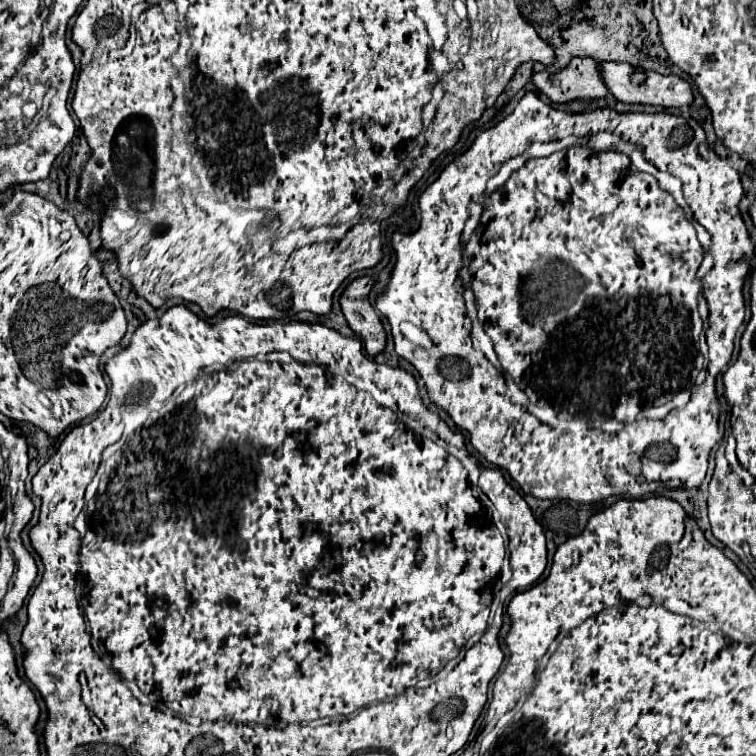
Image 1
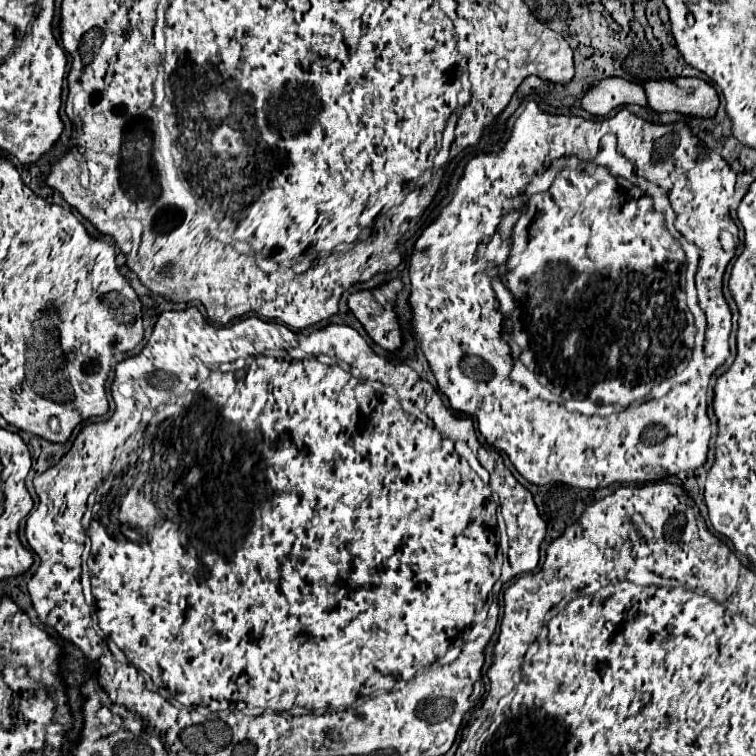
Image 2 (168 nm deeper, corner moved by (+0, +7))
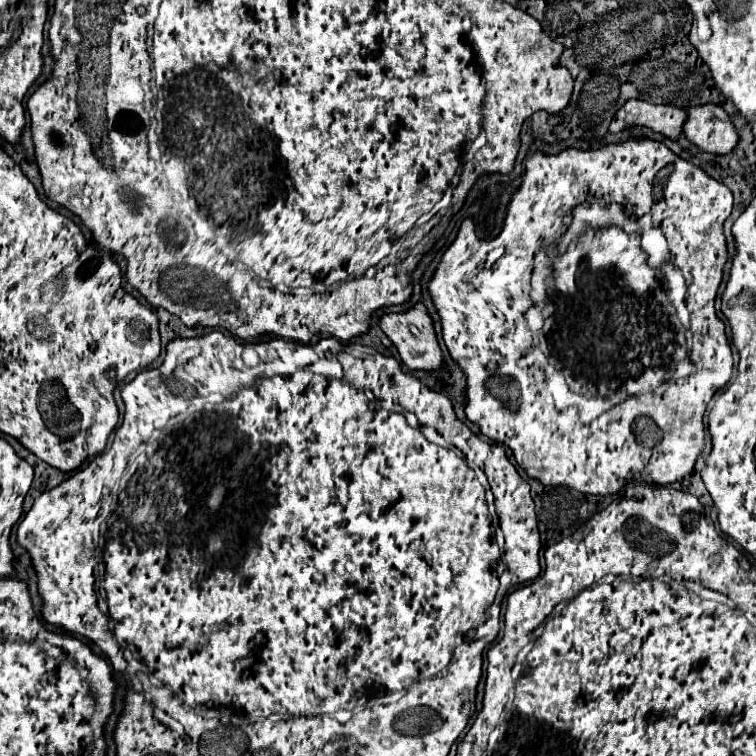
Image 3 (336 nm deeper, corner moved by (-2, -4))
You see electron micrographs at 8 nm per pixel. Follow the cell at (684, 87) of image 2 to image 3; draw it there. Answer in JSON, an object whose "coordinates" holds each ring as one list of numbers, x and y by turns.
{"coordinates":[[707,103,703,107,687,109,687,113,689,113,689,119,685,123,685,137,691,143,695,143,699,149,703,149,707,153,713,153,713,155,727,155,727,153,731,153,737,147,739,133,735,131,733,121,729,119,729,115,725,113,723,107,713,105,713,103]]}

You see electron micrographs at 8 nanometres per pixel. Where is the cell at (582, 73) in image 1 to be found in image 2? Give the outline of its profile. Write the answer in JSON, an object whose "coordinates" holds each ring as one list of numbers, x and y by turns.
{"coordinates":[[611,76,611,78,593,82,591,88,583,94,583,98,579,102,579,106,593,116,605,116,621,104,647,106,647,100,645,100,643,88,639,84,633,84,619,76]]}

